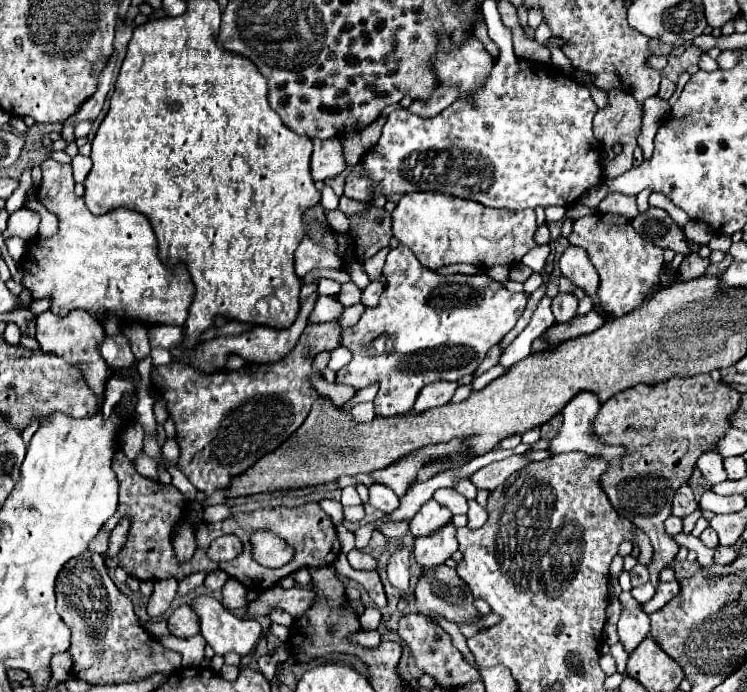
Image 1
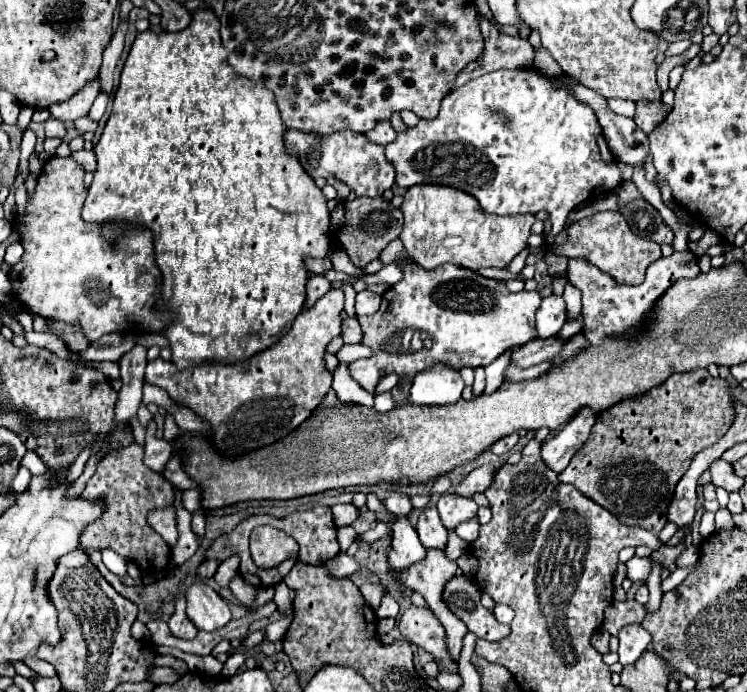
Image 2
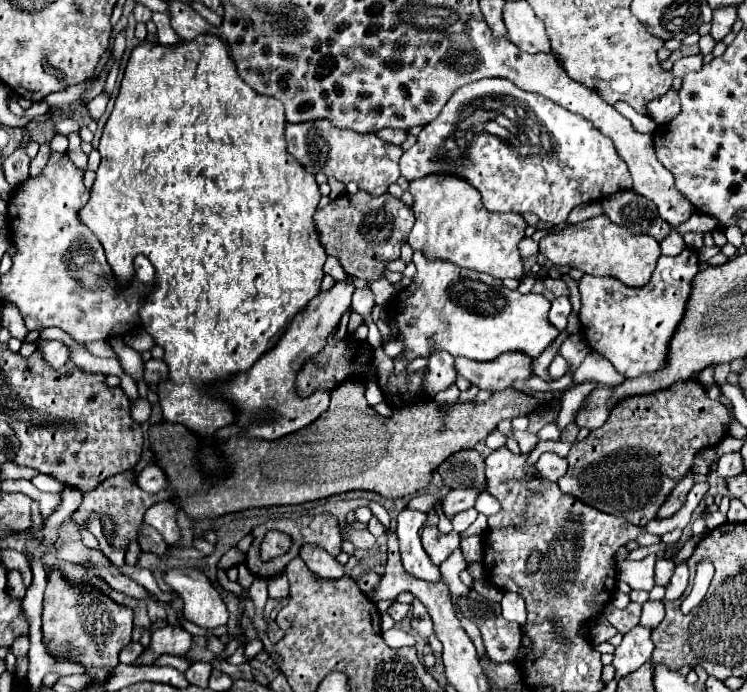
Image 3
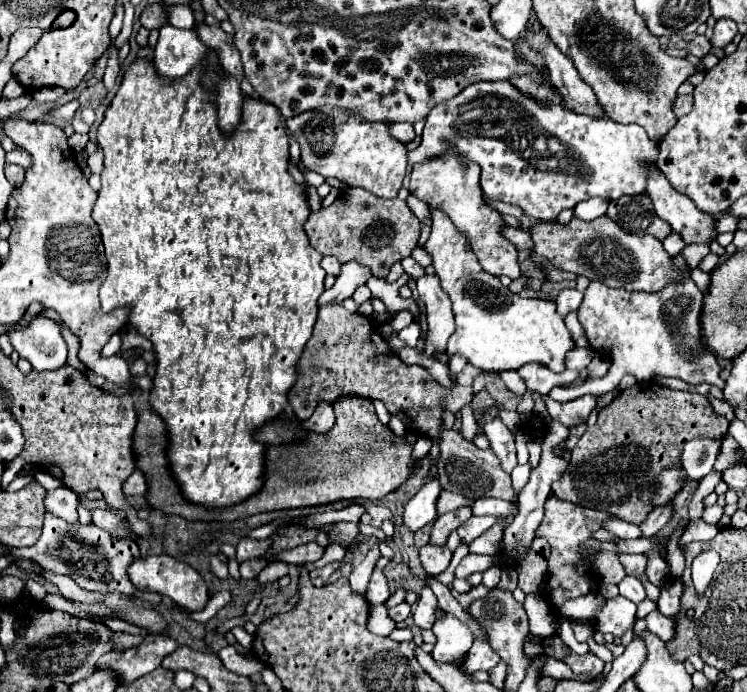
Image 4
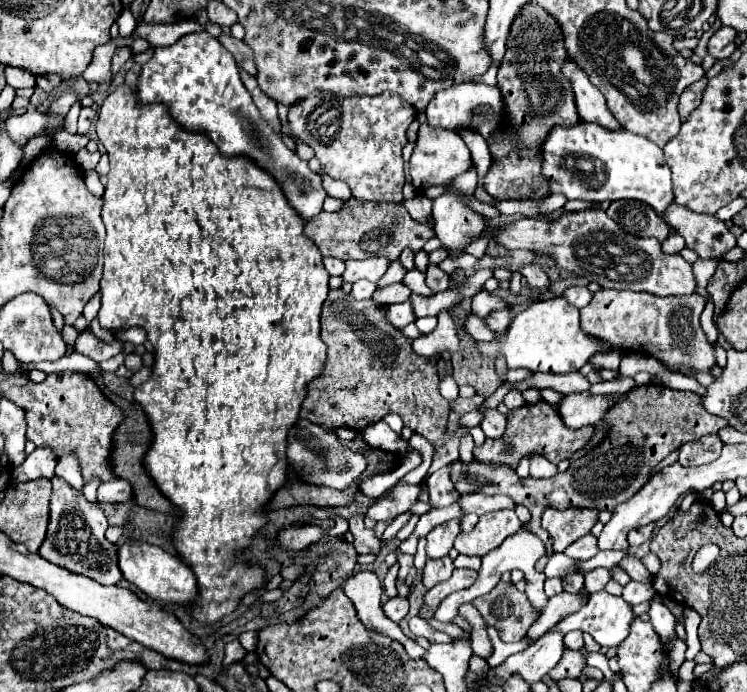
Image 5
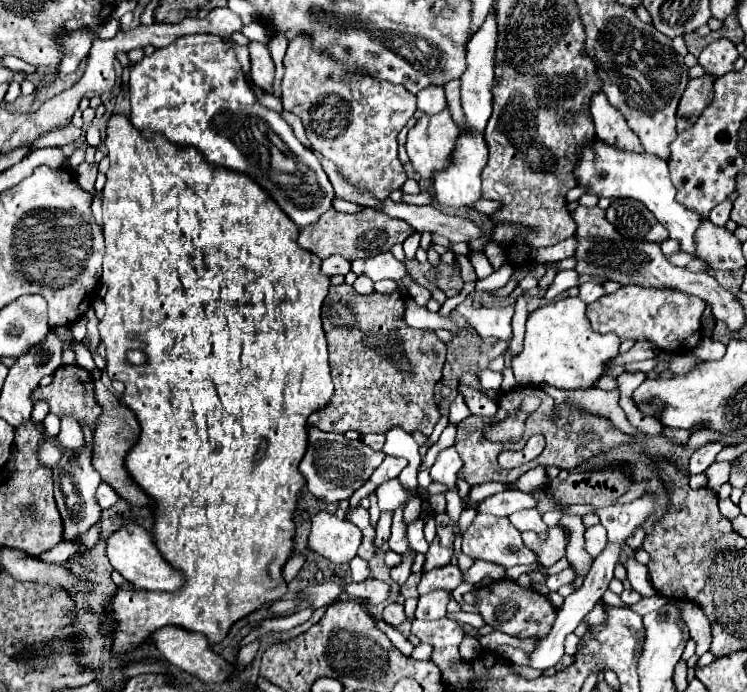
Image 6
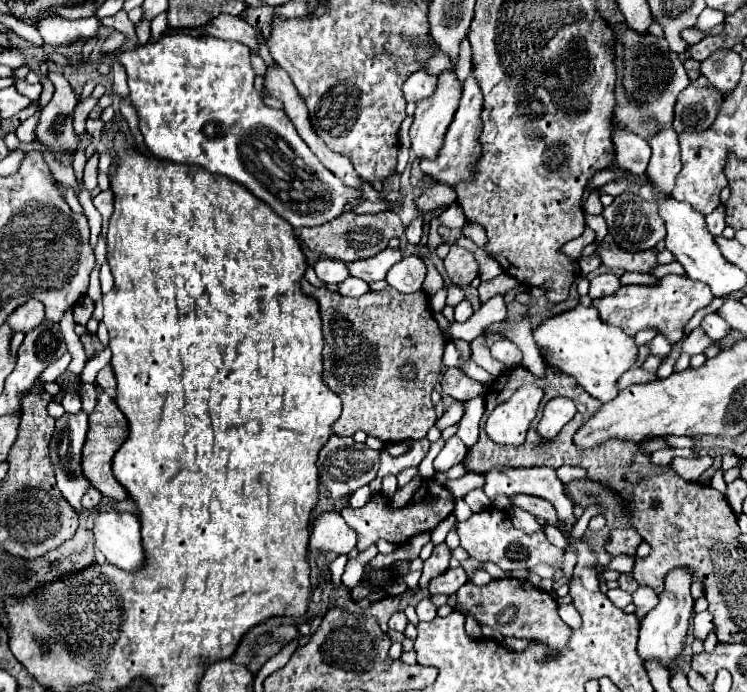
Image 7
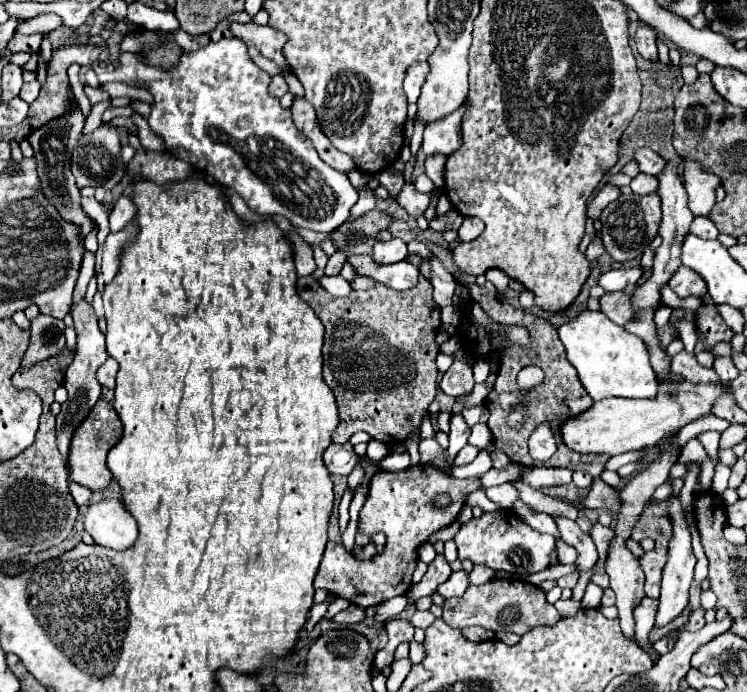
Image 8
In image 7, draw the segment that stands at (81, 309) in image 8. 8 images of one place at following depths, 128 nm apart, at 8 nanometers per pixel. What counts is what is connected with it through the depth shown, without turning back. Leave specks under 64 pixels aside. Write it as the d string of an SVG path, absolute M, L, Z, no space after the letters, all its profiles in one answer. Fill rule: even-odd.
M84 332L84 334L80 336L80 340L82 340L82 344L84 344L84 350L86 350L86 360L94 358L98 352L102 352L102 350L104 350L104 346L100 344L100 340L98 340L98 336L96 336L96 334ZM80 410L78 414L64 412L56 420L56 428L54 428L52 442L50 442L50 458L52 458L52 464L54 464L58 488L64 492L66 500L70 500L70 504L76 512L82 510L80 498L84 496L84 492L90 486L88 480L82 474L82 468L80 468L80 456L82 456L82 446L84 446L84 440L86 440L86 432L88 432L88 414L84 410Z

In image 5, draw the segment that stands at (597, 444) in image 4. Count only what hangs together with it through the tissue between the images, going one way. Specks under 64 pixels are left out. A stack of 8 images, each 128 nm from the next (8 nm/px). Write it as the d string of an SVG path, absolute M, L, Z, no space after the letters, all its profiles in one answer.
M650 382L648 386L638 386L624 396L620 404L616 404L606 414L606 424L610 426L610 436L598 448L590 450L586 456L574 460L570 468L552 478L518 478L516 472L508 466L488 468L486 464L476 464L466 468L460 460L452 462L452 482L460 494L482 492L482 494L510 494L518 504L530 510L532 519L525 526L535 533L546 546L546 554L536 562L536 570L542 572L546 562L552 556L552 538L541 527L542 512L546 508L596 508L608 510L616 508L620 500L628 500L632 492L638 492L650 476L650 470L666 458L670 452L678 450L682 444L690 440L698 440L706 434L718 434L724 428L724 420L704 412L696 404L700 400L694 392L680 392L668 386L660 386Z

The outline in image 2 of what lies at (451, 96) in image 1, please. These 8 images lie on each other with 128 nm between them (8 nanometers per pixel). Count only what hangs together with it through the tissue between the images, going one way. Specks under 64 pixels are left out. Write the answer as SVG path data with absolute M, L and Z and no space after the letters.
M480 16L480 30L484 36L482 62L468 64L466 70L462 70L460 78L456 80L454 88L498 68L532 68L534 48L530 46L528 40L520 40L500 32L500 28L486 20L486 16Z

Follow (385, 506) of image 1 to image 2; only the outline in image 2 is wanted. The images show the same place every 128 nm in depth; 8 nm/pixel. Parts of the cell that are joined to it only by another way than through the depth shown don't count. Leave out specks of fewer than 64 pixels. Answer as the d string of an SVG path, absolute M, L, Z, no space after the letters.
M392 492L392 494L384 500L384 506L386 506L392 514L396 514L396 516L400 516L400 514L410 514L410 510L414 508L412 502L410 502L410 496L408 496L408 494L402 494L402 492Z

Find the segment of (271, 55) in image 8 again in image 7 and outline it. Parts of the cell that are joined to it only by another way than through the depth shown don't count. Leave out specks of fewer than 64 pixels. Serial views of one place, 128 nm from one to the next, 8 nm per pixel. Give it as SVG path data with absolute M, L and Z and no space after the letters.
M220 14L208 26L198 28L198 32L200 34L210 34L210 36L216 36L216 38L222 38L222 40L242 42L252 52L258 54L258 36L260 36L260 30L252 28L248 22L244 22L240 18L234 18L234 16L228 16L228 14Z

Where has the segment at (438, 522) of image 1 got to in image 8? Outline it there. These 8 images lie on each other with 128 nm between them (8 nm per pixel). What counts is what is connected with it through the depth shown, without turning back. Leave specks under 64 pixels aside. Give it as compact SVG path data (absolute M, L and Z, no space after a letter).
M464 570L460 572L452 572L452 576L448 578L448 582L440 584L438 594L444 598L454 598L454 596L462 596L468 588L468 574Z

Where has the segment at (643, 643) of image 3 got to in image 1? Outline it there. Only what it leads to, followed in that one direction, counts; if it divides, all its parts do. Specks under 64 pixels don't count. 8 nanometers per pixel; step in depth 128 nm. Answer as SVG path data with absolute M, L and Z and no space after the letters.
M623 591L619 595L619 600L624 610L618 622L618 636L620 636L620 644L630 654L650 634L650 624L648 624L650 618L648 614L642 612L640 604L636 604L630 592Z

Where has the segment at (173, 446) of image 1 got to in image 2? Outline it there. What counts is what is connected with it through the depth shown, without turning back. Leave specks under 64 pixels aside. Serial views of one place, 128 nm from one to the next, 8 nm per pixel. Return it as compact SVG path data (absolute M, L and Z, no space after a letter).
M166 414L164 419L163 438L172 443L181 434L180 428L177 426L172 414Z

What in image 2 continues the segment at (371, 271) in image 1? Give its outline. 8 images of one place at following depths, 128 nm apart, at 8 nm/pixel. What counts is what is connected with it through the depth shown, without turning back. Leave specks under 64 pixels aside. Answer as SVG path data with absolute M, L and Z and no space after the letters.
M394 240L388 244L388 248L380 254L380 260L384 264L398 264L398 262L412 262L412 258L406 254L406 248L400 240Z

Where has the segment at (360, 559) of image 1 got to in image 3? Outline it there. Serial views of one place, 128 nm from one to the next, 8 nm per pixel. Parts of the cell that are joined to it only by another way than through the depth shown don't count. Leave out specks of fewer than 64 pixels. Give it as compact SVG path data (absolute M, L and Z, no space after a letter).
M306 544L302 550L300 550L300 558L306 562L306 566L324 576L324 578L338 578L340 574L344 574L344 566L340 566L326 550L318 548L318 546L312 546L312 544Z

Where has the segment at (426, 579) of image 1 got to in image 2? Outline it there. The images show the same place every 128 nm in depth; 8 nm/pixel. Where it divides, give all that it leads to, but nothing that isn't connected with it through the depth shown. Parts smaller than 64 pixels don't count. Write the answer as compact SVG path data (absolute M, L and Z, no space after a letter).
M454 576L448 582L448 588L444 590L444 600L452 612L464 620L470 632L474 632L478 638L498 642L506 636L510 636L510 626L500 624L494 618L492 610L486 610L480 604L480 588L478 584L468 576Z

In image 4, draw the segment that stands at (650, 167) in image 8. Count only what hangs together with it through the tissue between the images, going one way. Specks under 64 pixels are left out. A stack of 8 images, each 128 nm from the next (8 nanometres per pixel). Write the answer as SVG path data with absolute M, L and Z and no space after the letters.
M526 28L526 32L528 32L528 42L532 44L532 48L536 48L542 54L542 58L550 70L552 84L564 96L564 106L576 114L604 118L604 110L602 110L594 90L580 78L572 60L568 60L568 56L564 56L550 42L546 32L532 32L530 28Z

